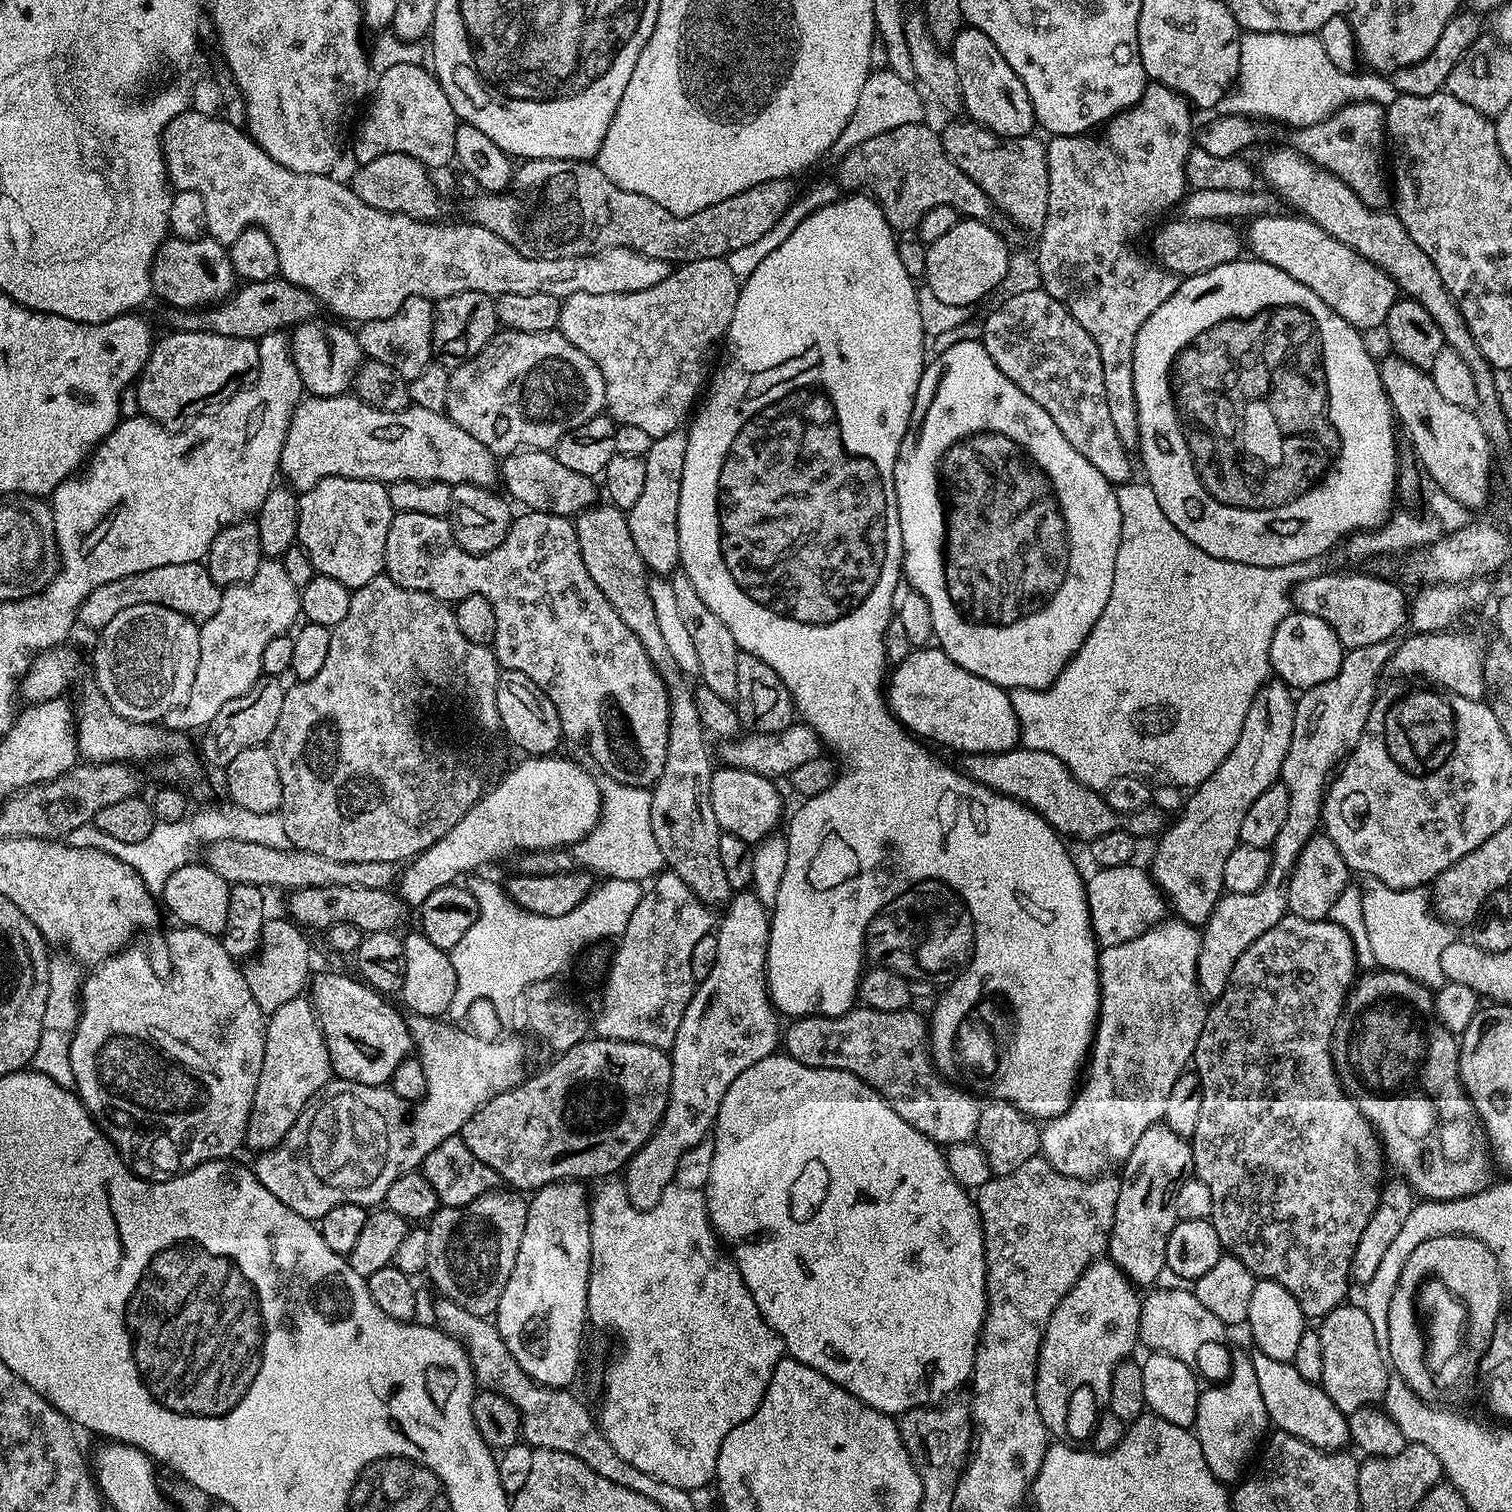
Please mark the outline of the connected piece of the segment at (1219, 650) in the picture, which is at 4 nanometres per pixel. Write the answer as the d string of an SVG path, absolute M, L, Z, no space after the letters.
M1129 482L1116 488L1118 510L1122 510L1122 538L1118 542L1118 554L1114 558L1114 586L1110 586L1110 602L1106 602L1106 610L1102 610L1102 618L1094 622L1094 630L1086 638L1086 642L1076 652L1076 657L1060 671L1060 677L1048 688L1014 688L1010 695L1014 714L1020 723L1020 744L1034 750L1046 750L1046 754L1054 754L1087 788L1106 790L1118 778L1138 776L1142 780L1156 784L1169 784L1172 788L1197 788L1234 750L1234 742L1238 742L1238 734L1242 734L1242 726L1246 722L1246 710L1250 710L1250 702L1254 702L1254 694L1265 684L1270 676L1268 655L1270 642L1274 638L1274 630L1293 611L1290 589L1294 582L1301 579L1301 569L1296 566L1287 568L1263 568L1230 562L1222 558L1214 558L1206 554L1194 542L1190 542L1162 514L1162 506L1158 506L1158 498L1154 498L1154 490L1147 482Z

